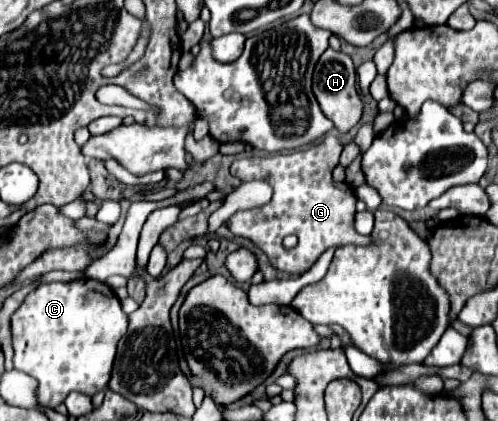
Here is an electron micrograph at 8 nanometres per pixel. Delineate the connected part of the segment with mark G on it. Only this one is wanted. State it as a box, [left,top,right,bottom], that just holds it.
[226,133,372,275]

